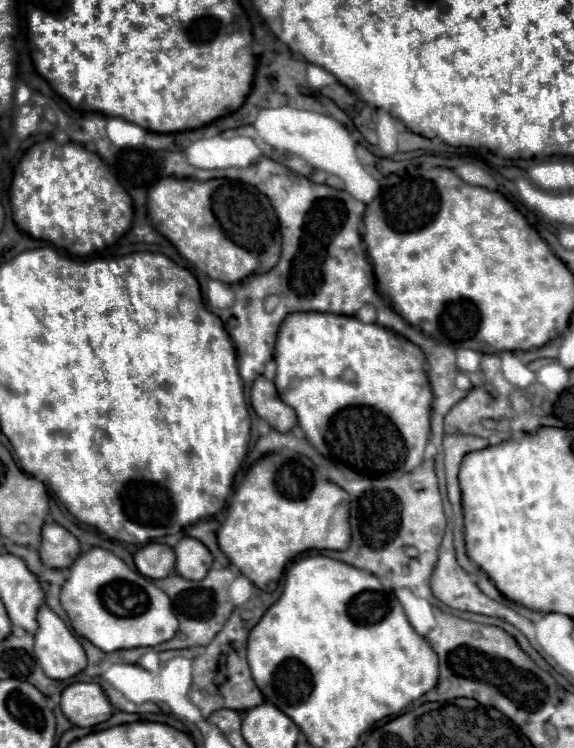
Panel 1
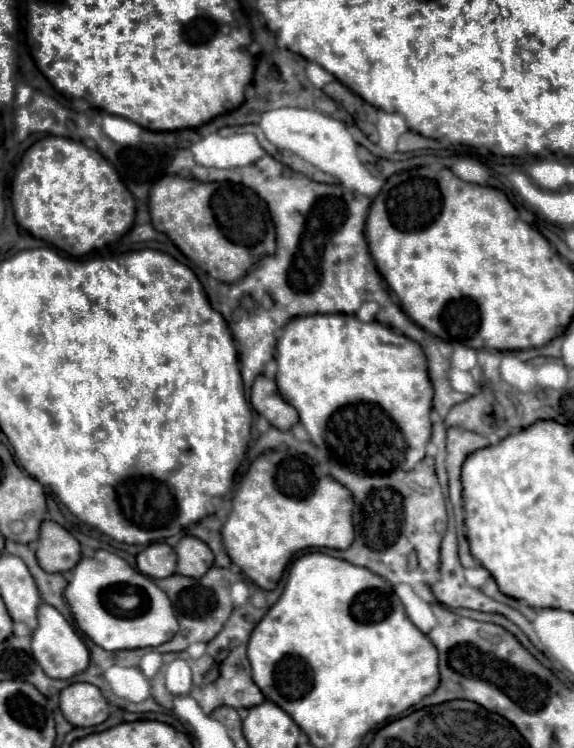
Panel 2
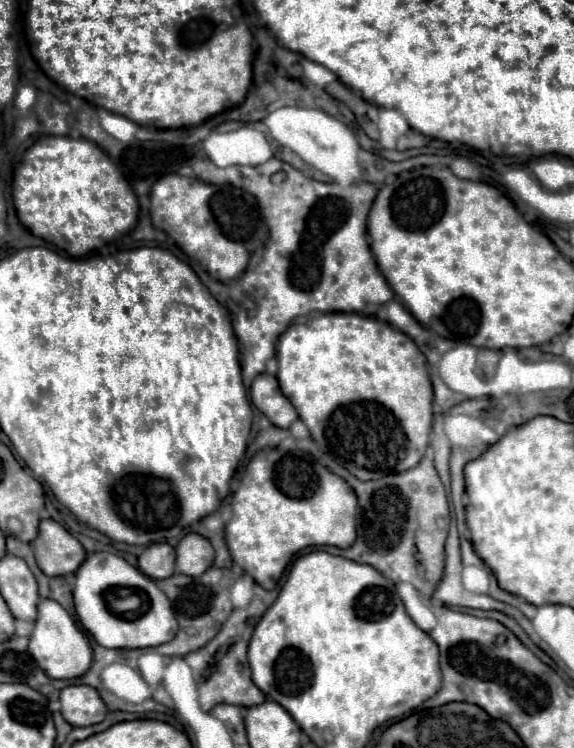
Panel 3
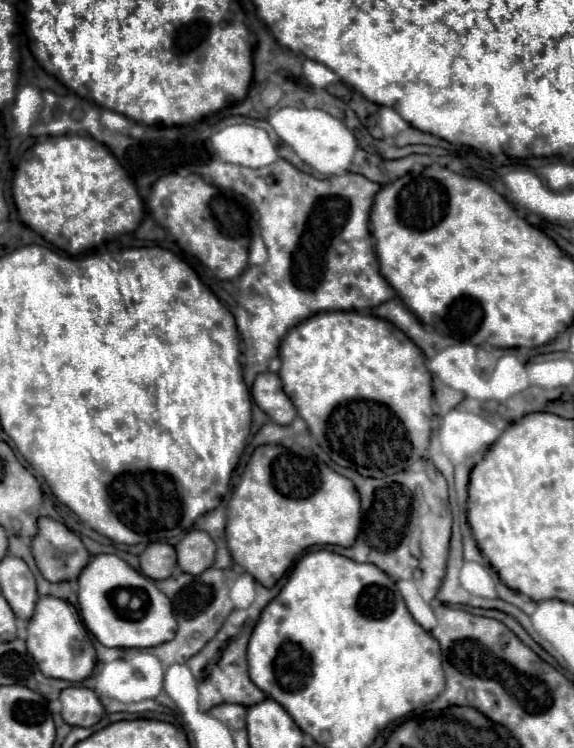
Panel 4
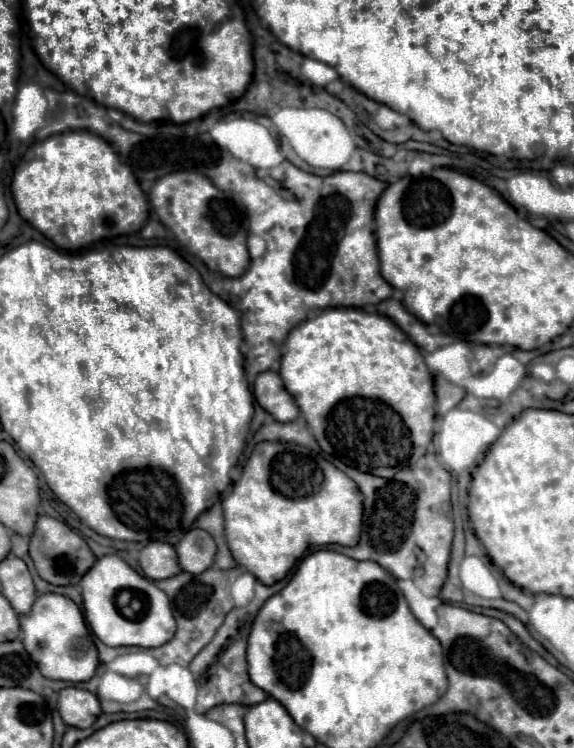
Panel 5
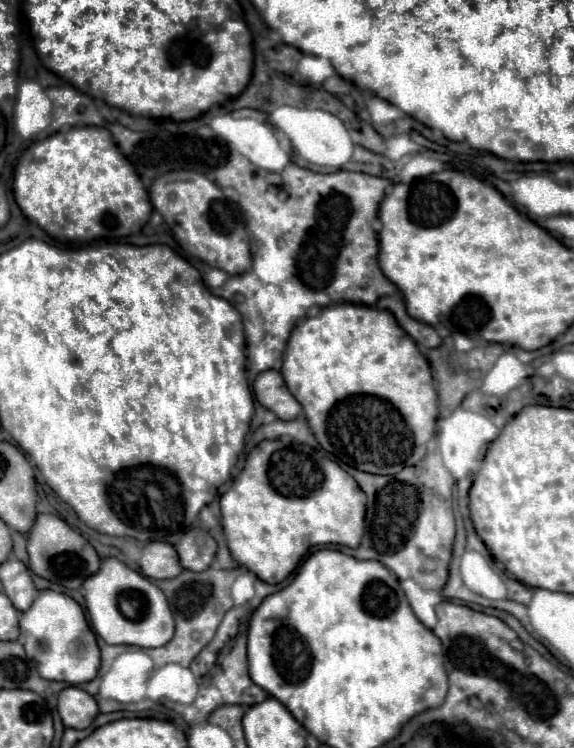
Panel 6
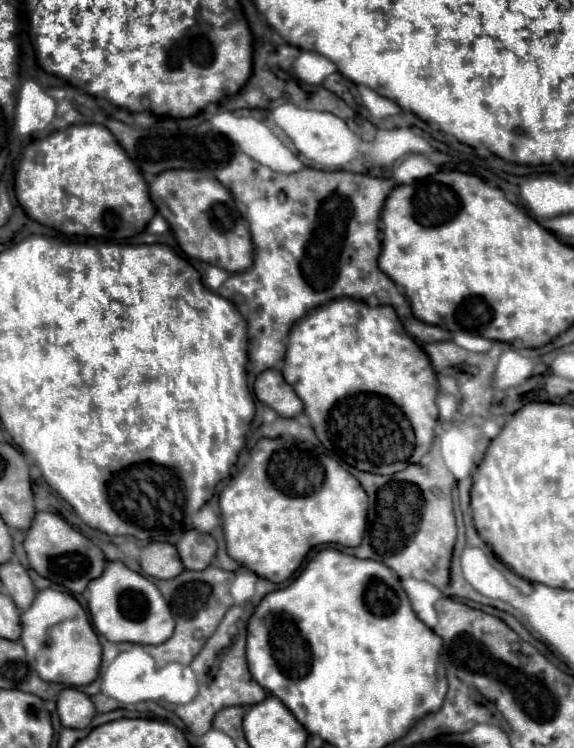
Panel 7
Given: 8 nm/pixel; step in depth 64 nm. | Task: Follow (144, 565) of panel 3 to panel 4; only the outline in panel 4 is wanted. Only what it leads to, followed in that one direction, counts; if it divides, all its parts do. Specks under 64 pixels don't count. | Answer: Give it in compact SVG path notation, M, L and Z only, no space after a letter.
M154 542L148 544L146 550L140 554L140 570L144 576L152 580L164 580L170 578L176 566L176 552L170 544Z

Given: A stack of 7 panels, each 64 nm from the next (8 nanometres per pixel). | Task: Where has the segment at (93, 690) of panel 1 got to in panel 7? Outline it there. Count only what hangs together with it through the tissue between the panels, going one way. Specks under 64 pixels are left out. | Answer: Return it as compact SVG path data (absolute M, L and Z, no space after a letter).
M64 688L58 696L58 716L62 726L66 728L86 728L90 720L94 718L96 708L92 700L76 690L76 688Z

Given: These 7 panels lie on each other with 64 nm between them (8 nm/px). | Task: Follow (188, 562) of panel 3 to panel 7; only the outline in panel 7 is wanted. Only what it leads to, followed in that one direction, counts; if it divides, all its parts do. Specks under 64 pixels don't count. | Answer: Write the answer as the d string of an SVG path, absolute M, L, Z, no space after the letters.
M188 530L176 544L176 548L182 564L188 570L204 570L212 564L212 558L216 554L216 540L206 532Z

